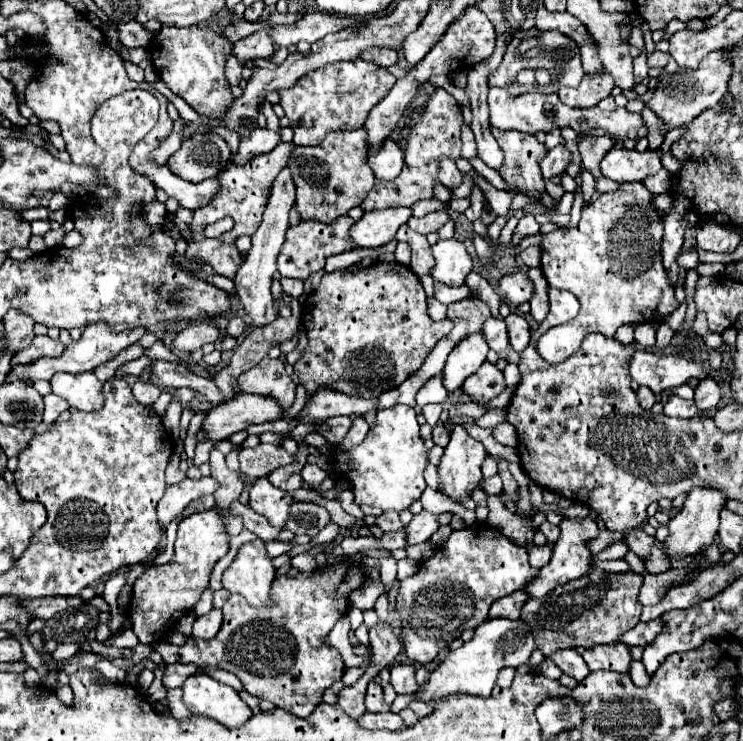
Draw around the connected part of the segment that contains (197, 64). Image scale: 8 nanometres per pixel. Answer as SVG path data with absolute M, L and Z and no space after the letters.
M163 27L147 49L153 57L153 65L159 77L197 113L219 117L219 113L223 113L223 105L231 105L231 101L235 101L231 85L225 77L225 63L233 51L233 45L211 27Z

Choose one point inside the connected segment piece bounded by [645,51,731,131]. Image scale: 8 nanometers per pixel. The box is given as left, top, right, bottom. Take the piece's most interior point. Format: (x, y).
(680, 97)

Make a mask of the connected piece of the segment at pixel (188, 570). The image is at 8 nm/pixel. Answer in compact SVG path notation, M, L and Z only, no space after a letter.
M215 509L193 513L179 523L173 559L165 565L143 571L143 575L139 575L133 585L133 599L129 603L129 621L133 633L139 637L141 643L153 645L163 637L167 637L165 633L173 629L171 625L175 625L179 617L187 615L189 609L195 607L201 593L209 585L213 565L227 551L229 551L229 537L223 529L223 519L219 513L215 513Z

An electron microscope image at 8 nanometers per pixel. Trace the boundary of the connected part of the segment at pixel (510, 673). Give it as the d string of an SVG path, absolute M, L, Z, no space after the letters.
M512 667L503 668L498 675L497 685L501 688L508 688L511 686L514 679L516 669Z

